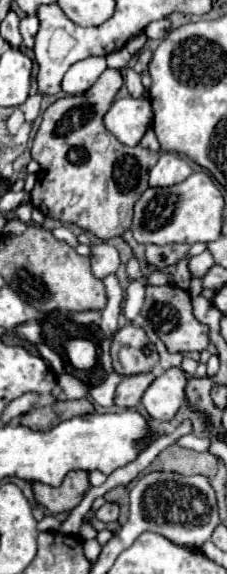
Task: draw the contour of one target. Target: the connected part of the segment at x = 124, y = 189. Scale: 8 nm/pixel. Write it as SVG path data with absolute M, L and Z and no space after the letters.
M107 68L85 94L53 102L43 114L31 148L31 156L41 164L43 172L33 190L35 194L31 194L33 206L45 216L75 224L101 240L123 236L131 228L133 206L149 188L147 174L159 158L159 152L123 146L103 126L103 114L115 100L121 84L119 70Z

